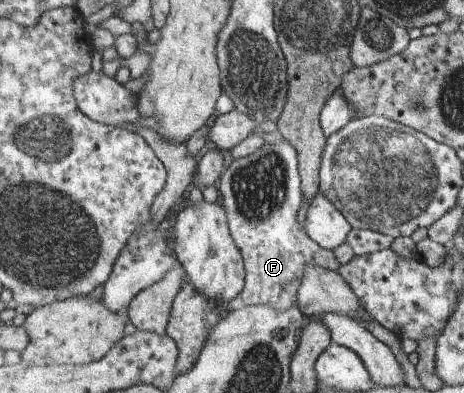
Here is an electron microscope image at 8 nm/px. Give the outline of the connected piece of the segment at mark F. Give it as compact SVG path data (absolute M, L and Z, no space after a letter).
M289 142L266 144L245 158L236 158L227 167L219 185L223 206L229 215L229 228L237 240L245 259L247 276L241 297L246 305L270 305L280 312L291 310L298 303L298 291L304 281L304 273L310 263L335 272L342 264L335 250L329 250L316 243L307 230L298 223L298 211L302 207L302 175L298 167L298 153Z

